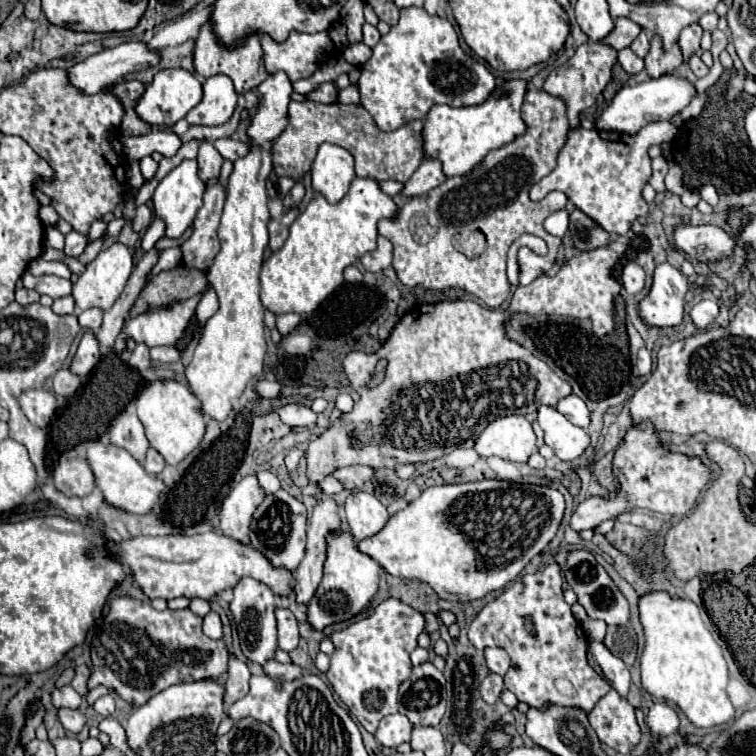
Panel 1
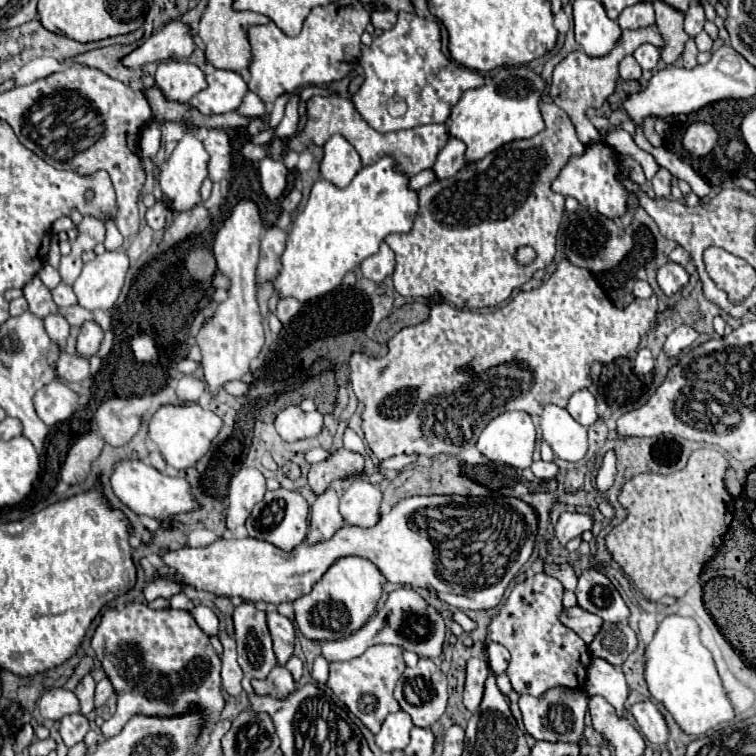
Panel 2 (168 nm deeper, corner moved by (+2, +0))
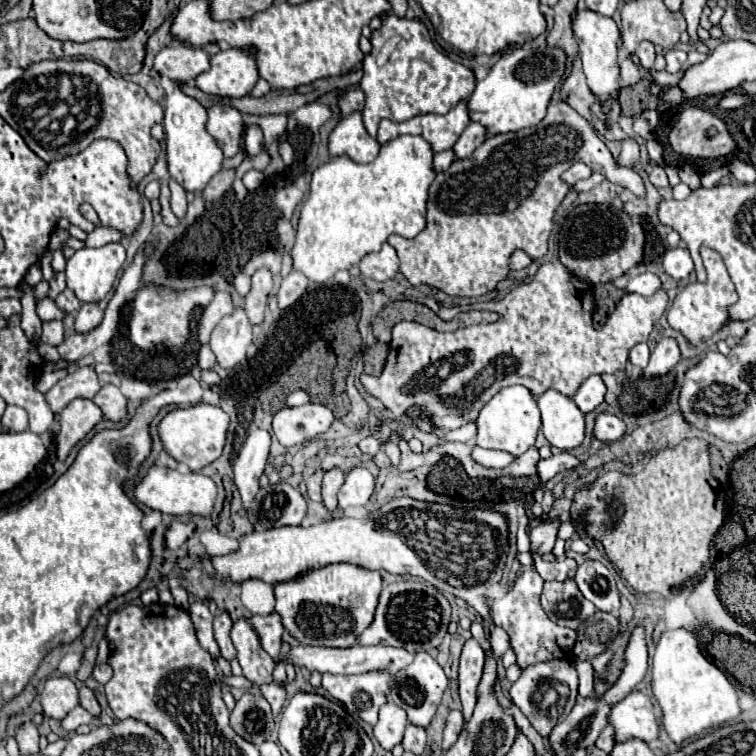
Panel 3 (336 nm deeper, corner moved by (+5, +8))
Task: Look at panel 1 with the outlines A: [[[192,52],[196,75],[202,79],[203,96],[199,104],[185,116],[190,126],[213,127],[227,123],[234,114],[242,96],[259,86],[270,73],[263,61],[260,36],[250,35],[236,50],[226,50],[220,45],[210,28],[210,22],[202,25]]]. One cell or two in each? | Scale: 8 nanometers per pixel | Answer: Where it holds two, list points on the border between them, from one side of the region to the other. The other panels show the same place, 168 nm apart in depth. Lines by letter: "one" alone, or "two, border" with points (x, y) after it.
A: two, border (203, 80), (212, 74), (224, 74), (232, 82), (233, 89), (241, 97)

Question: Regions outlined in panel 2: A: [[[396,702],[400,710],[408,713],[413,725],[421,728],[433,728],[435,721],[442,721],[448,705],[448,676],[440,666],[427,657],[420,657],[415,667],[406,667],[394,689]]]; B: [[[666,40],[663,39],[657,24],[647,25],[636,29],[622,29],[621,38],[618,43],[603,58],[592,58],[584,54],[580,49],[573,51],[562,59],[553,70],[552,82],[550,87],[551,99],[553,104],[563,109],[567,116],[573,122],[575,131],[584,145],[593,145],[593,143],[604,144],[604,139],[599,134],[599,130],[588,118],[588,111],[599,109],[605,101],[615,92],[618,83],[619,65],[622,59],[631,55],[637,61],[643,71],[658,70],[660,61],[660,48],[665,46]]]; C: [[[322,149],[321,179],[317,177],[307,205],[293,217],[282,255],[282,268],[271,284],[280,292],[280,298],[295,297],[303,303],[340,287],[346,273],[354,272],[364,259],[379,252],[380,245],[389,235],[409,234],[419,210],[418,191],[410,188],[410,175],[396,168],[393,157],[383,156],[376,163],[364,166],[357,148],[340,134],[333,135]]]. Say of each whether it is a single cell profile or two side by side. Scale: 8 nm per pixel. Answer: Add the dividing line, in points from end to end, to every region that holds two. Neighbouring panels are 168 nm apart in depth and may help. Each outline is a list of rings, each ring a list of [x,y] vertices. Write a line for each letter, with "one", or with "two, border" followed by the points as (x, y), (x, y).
A: one
B: two, border (659, 48), (646, 43), (641, 45), (632, 55)
C: two, border (363, 165), (343, 187), (335, 185), (326, 178), (321, 178)

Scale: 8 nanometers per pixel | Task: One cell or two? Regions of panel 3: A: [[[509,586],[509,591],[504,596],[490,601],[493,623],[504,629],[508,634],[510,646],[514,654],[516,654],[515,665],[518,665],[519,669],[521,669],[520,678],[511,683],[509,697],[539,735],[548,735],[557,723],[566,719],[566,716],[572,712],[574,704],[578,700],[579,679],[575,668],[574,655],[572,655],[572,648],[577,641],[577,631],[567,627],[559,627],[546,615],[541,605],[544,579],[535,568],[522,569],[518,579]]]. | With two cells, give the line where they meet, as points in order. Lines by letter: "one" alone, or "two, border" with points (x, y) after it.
A: two, border (573, 661), (566, 658), (553, 658), (535, 662), (521, 670)

